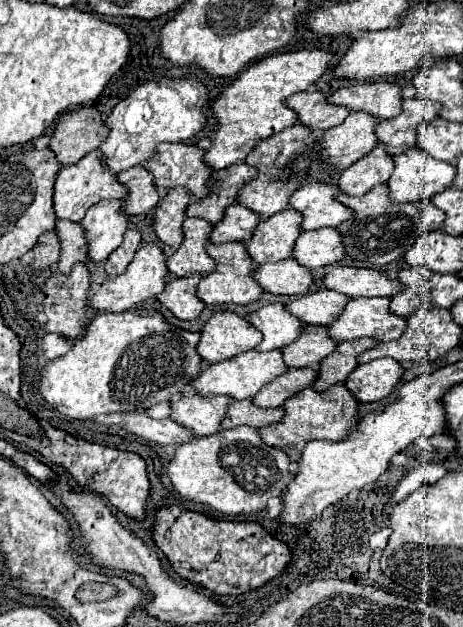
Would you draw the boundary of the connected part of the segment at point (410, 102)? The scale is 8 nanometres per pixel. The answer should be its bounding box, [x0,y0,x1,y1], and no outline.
[376,99,440,156]

